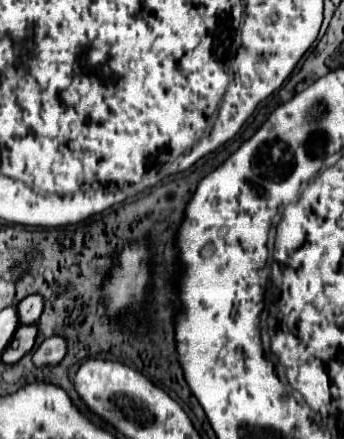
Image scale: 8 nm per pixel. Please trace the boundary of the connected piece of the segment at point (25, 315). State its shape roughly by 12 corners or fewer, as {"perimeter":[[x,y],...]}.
{"perimeter":[[30,294],[18,304],[22,324],[36,324],[44,298]]}

